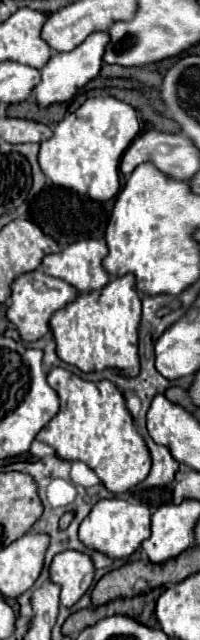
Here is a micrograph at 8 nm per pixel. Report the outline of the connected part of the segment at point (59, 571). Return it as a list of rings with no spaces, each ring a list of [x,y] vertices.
[[[60,552],[54,556],[50,564],[50,580],[62,586],[60,604],[72,606],[76,604],[84,592],[90,588],[94,580],[94,564],[92,558],[84,552]]]

